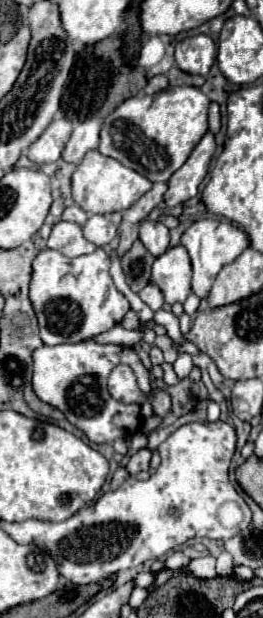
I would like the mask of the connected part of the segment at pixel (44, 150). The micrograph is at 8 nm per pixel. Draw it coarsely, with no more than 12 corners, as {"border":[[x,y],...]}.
{"border":[[55,118],[29,146],[35,164],[57,162],[73,130],[69,118]]}

